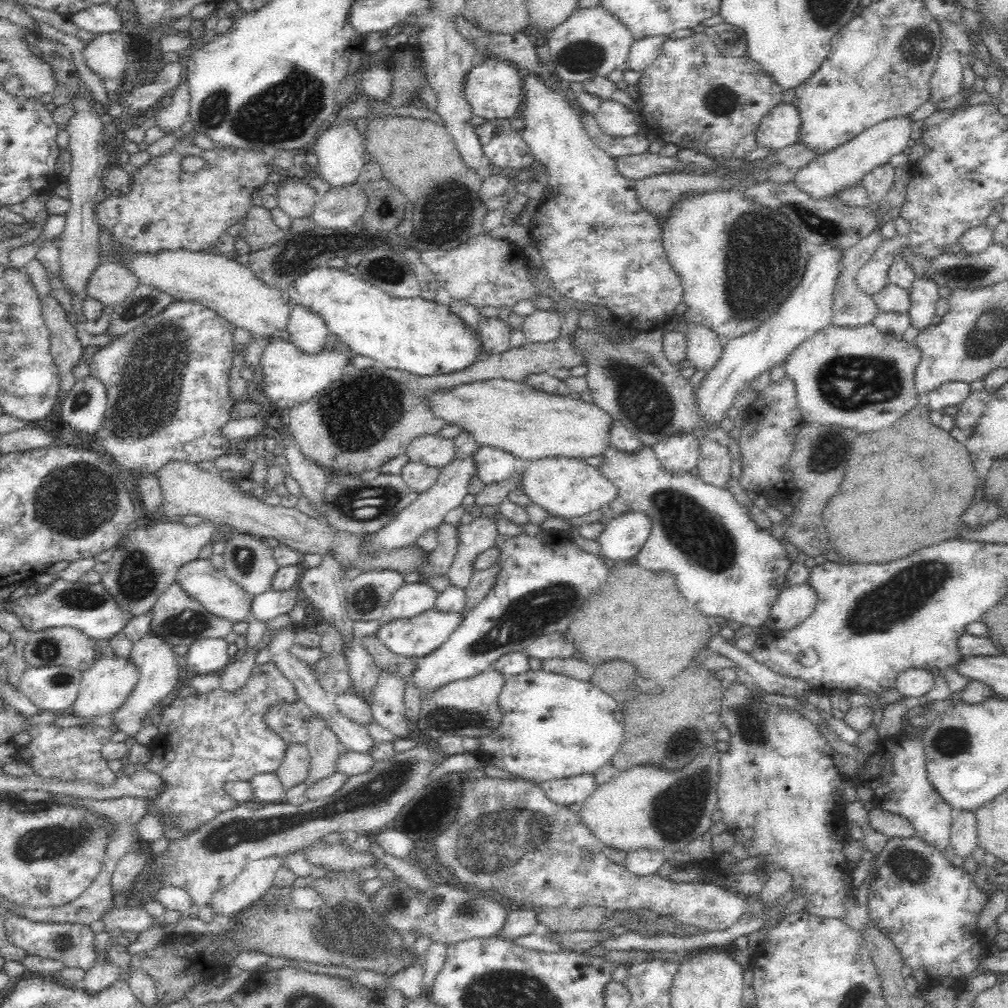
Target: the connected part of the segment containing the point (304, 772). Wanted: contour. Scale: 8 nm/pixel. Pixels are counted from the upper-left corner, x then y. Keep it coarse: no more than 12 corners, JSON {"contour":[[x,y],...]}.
{"contour":[[287,744],[275,770],[283,791],[304,782],[306,746]]}

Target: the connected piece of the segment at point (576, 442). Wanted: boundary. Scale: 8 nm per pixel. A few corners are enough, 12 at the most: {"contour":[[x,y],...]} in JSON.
{"contour":[[508,379],[432,396],[435,415],[516,458],[611,446],[596,403]]}

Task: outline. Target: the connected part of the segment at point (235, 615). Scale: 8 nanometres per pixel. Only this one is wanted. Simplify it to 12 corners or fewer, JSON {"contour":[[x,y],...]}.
{"contour":[[209,560],[180,568],[177,584],[230,623],[252,620],[253,598]]}

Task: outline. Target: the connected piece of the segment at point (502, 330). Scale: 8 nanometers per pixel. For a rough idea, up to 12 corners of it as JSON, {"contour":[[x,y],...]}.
{"contour":[[479,315],[477,329],[486,355],[512,347],[507,322]]}

